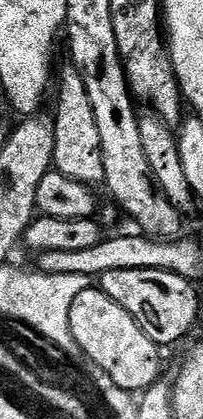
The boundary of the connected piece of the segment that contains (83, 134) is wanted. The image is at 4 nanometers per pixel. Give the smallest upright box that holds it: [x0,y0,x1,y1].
[51,64,104,188]

